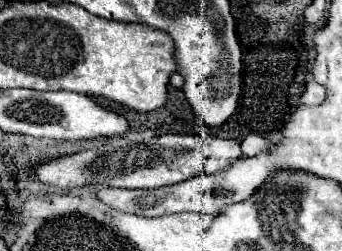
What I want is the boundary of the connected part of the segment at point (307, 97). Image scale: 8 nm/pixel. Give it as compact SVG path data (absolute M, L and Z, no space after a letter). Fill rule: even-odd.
M308 75L308 79L306 79L306 89L304 89L300 101L302 101L304 105L318 105L318 103L324 101L324 97L326 97L326 89L324 89L322 85L318 85L318 83Z

